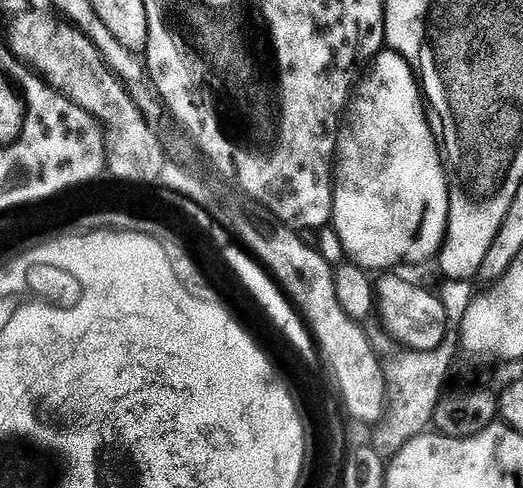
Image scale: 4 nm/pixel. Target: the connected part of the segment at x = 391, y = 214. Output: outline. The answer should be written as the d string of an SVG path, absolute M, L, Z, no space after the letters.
M381 51L380 55L376 57L371 67L367 69L366 75L357 83L348 101L348 107L340 125L340 137L336 143L336 159L334 161L331 227L336 228L336 236L340 239L345 254L348 255L345 257L351 263L359 265L365 270L373 270L372 268L396 270L399 264L424 264L431 256L433 259L439 253L444 242L444 234L448 231L448 175L440 171L441 166L437 163L436 152L433 151L432 140L429 139L430 135L434 133L434 128L433 125L428 125L429 113L426 111L426 100L422 95L422 84L413 65L399 51L388 51Z

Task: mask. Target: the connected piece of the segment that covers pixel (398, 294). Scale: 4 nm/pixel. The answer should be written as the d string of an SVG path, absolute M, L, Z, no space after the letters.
M396 274L384 276L375 281L375 315L380 315L380 324L405 349L413 352L430 351L441 346L446 338L450 321L443 299L428 288L419 288L408 280L399 280Z

